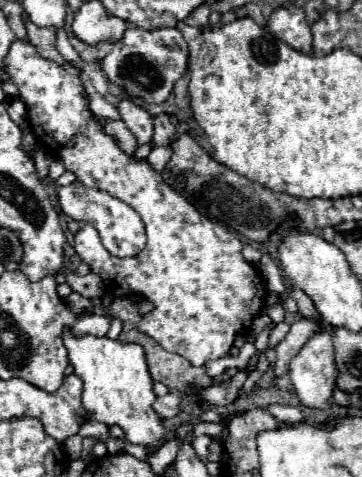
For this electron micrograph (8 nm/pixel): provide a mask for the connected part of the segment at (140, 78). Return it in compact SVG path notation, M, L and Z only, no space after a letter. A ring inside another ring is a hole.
M132 26L124 32L122 40L114 42L112 52L102 58L102 68L114 84L126 90L128 96L142 98L148 104L160 104L170 96L174 82L188 68L188 44L176 28L144 30Z

